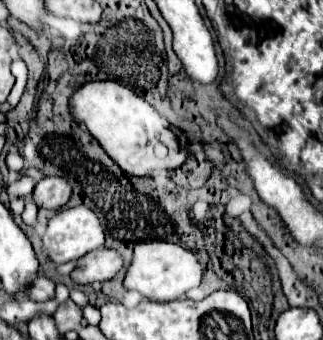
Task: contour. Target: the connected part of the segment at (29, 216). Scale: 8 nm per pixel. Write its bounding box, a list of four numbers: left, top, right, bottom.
[21,196,37,226]

